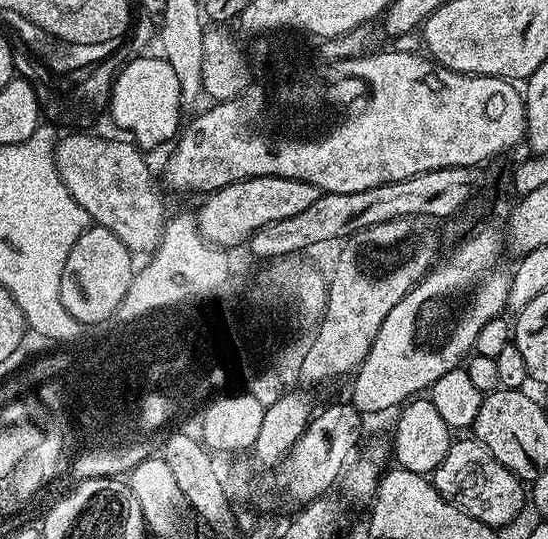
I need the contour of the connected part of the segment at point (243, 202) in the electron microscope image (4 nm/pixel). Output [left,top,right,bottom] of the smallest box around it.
[196,177,319,247]

